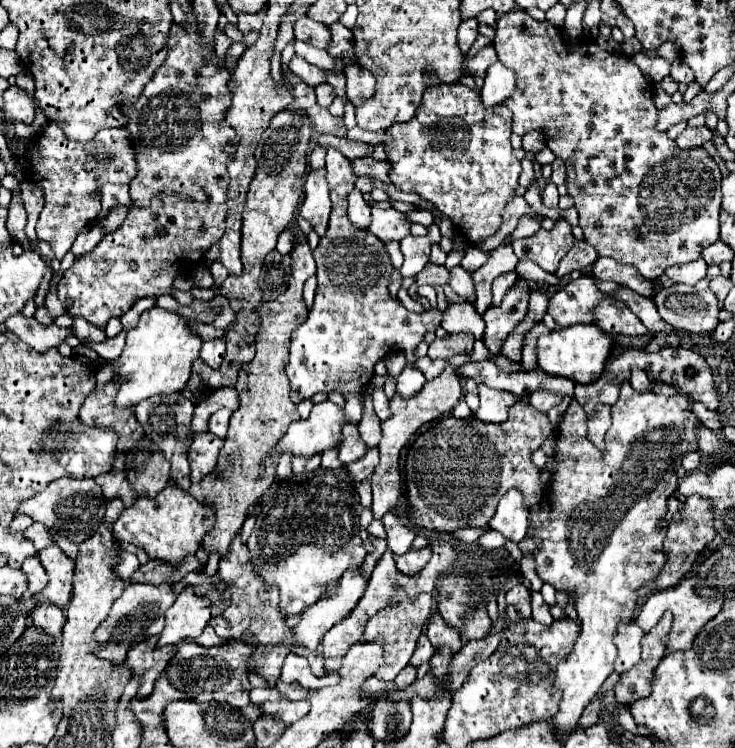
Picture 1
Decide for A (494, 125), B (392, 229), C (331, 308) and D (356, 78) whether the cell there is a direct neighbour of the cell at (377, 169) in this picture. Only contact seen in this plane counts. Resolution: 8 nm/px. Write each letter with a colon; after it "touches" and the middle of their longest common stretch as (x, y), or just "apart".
A: touches (389, 170)
B: apart
C: touches (352, 169)
D: apart

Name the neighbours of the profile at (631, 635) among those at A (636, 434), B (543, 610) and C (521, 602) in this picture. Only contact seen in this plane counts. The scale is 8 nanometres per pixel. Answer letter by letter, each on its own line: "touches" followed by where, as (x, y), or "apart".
A: touches (615, 644)
B: apart
C: apart

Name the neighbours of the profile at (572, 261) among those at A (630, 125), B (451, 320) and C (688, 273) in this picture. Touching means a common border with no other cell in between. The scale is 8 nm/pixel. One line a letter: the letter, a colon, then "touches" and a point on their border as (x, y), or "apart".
A: touches (592, 246)
B: apart
C: apart

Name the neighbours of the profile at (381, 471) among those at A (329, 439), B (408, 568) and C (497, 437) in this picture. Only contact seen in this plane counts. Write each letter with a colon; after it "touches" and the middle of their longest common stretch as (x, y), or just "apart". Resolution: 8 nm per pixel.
A: apart
B: apart
C: touches (409, 445)

